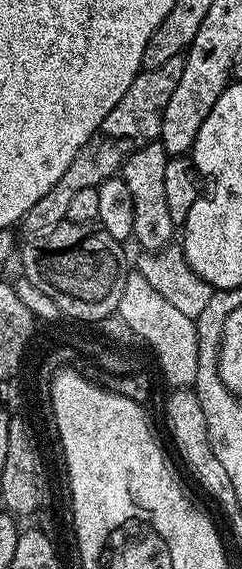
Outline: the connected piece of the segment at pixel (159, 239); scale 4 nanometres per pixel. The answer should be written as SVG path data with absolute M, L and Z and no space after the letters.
M161 142L143 143L127 157L122 166L120 178L128 185L128 193L132 193L133 242L138 242L143 252L164 250L176 239L176 225L168 213L168 201L164 190L164 165L167 161L166 150Z

